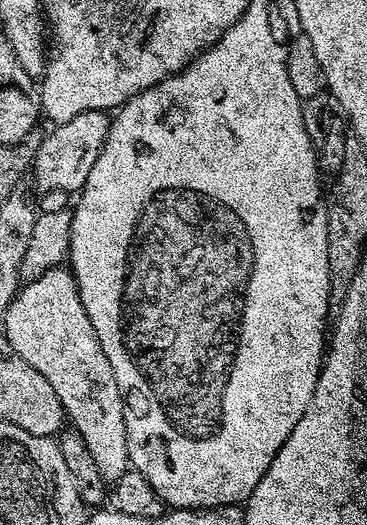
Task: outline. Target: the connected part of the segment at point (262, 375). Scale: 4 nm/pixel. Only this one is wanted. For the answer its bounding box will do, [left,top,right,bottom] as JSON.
[69,16,332,509]

